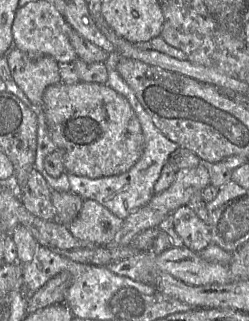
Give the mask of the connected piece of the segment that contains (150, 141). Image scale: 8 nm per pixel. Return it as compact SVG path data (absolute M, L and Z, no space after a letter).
M110 53L110 56L105 62L108 69L108 80L106 84L128 100L138 117L145 140L142 156L130 170L120 175L89 179L68 173L67 178L70 192L79 195L83 200L94 200L100 203L115 216L124 220L138 209L147 205L155 195L155 183L159 179L162 169L170 155L179 145L169 140L153 123L151 116L144 109L133 89L118 73L116 66L119 58L120 56L117 53Z

